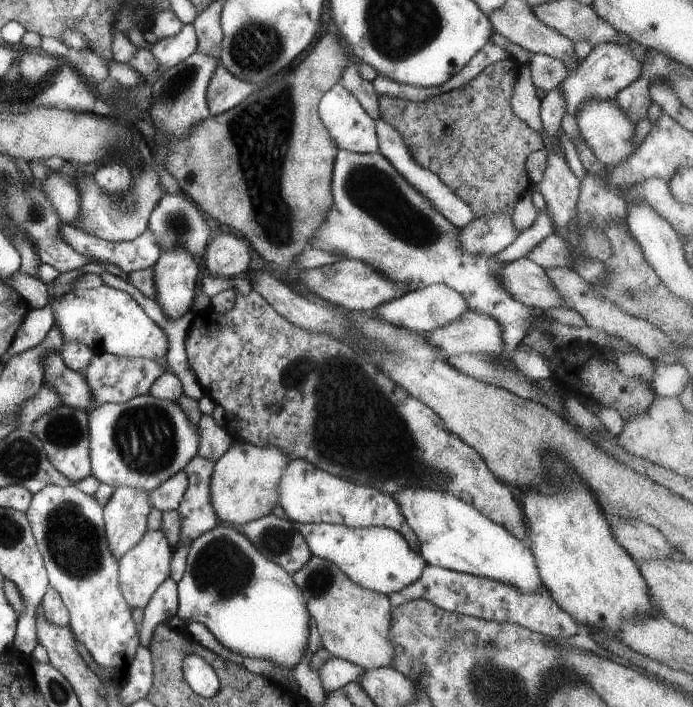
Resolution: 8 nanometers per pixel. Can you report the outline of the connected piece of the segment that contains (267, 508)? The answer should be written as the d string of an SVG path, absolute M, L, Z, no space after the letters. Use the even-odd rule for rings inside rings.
M232 441L213 463L209 481L211 508L220 522L239 526L271 513L277 506L277 482L289 464L277 446L257 447L244 441Z

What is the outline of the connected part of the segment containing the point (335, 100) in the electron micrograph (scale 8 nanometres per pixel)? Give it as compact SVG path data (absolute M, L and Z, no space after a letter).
M339 81L326 90L321 97L318 104L318 116L338 149L361 153L375 148L378 144L374 120L369 118L369 115L357 102L357 98L353 97L347 88L343 88Z

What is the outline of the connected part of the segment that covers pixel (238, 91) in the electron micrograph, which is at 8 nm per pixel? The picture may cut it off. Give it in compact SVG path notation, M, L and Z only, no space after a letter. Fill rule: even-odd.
M218 64L209 78L206 88L206 103L209 114L217 116L239 104L249 96L257 86L251 82L243 82L229 74L225 67Z

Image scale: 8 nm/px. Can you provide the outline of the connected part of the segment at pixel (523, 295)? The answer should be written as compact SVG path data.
M525 257L505 263L499 270L499 278L503 288L515 302L543 310L562 306L563 300L547 278L545 269Z

